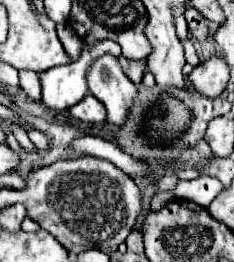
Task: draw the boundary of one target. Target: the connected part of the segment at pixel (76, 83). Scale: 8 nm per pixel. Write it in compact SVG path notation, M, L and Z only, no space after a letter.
M98 40L94 44L84 42L80 58L76 62L50 68L50 72L42 72L42 102L50 110L60 112L78 104L88 94L86 74L90 66L104 54L120 56L118 44L114 40Z

